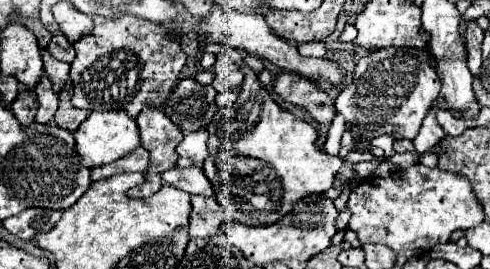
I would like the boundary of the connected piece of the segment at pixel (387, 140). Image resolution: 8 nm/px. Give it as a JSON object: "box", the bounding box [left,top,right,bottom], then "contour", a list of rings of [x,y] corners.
{"box":[371,135,395,157],"contour":[[[381,135],[381,137],[375,137],[375,139],[371,141],[371,145],[373,145],[373,147],[381,147],[387,157],[395,153],[395,151],[393,151],[393,143],[395,143],[395,137],[393,137],[393,135]]]}

